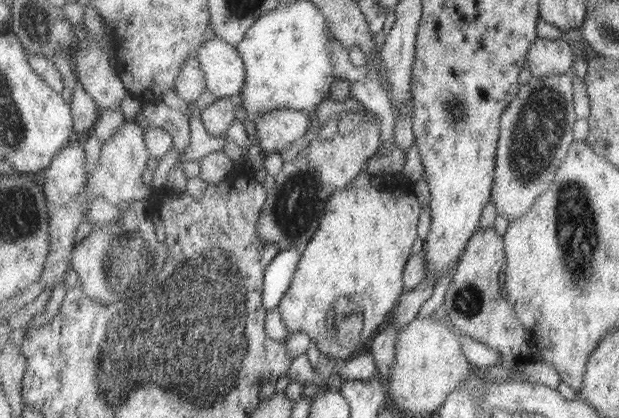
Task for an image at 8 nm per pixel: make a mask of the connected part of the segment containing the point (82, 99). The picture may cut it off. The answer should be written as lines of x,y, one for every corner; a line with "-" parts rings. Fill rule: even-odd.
78,84
73,92
71,108
73,109
74,130
77,137
93,133
102,114
102,109
98,102
88,95
82,84

